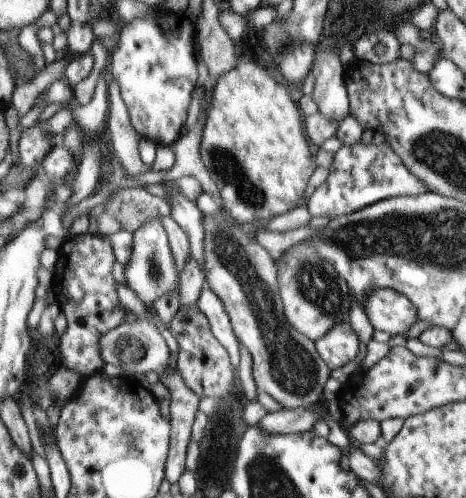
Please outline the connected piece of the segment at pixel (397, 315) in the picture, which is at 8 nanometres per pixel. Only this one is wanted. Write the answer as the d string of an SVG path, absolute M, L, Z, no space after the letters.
M393 288L375 290L363 306L374 328L392 336L409 332L409 328L420 319L420 312L413 301Z

